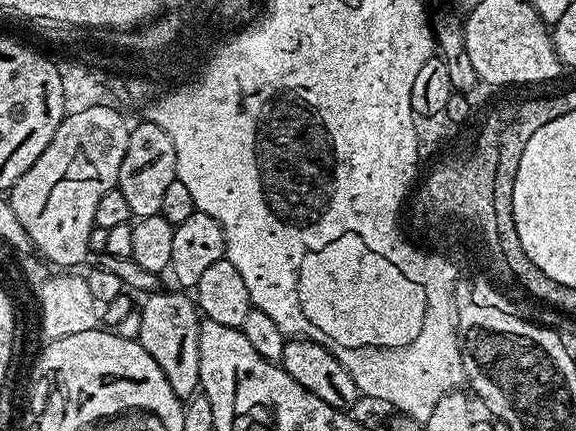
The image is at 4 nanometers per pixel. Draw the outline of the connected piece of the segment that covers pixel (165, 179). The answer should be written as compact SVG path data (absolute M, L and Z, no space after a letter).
M148 118L142 124L134 123L129 129L127 154L123 154L123 166L119 166L117 189L127 198L127 206L131 206L133 216L156 216L163 206L163 198L171 182L177 180L177 163L175 162L175 146L171 138L167 138L167 130L153 124Z

